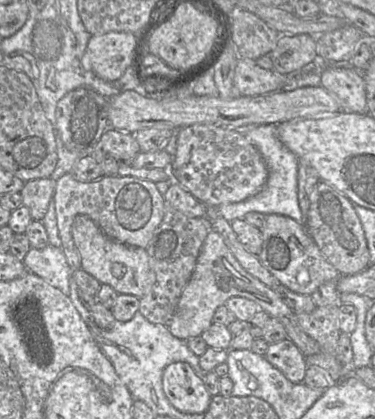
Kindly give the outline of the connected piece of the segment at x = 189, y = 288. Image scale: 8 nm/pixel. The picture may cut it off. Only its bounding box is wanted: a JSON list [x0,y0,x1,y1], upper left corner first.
[168,229,320,357]

